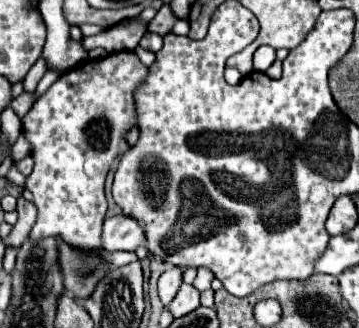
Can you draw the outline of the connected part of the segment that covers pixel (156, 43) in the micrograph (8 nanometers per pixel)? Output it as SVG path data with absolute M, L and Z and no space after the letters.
M147 31L147 33L141 37L139 45L141 45L143 49L149 49L149 51L157 53L157 51L163 47L163 37L157 35L157 33L153 33L153 31Z

